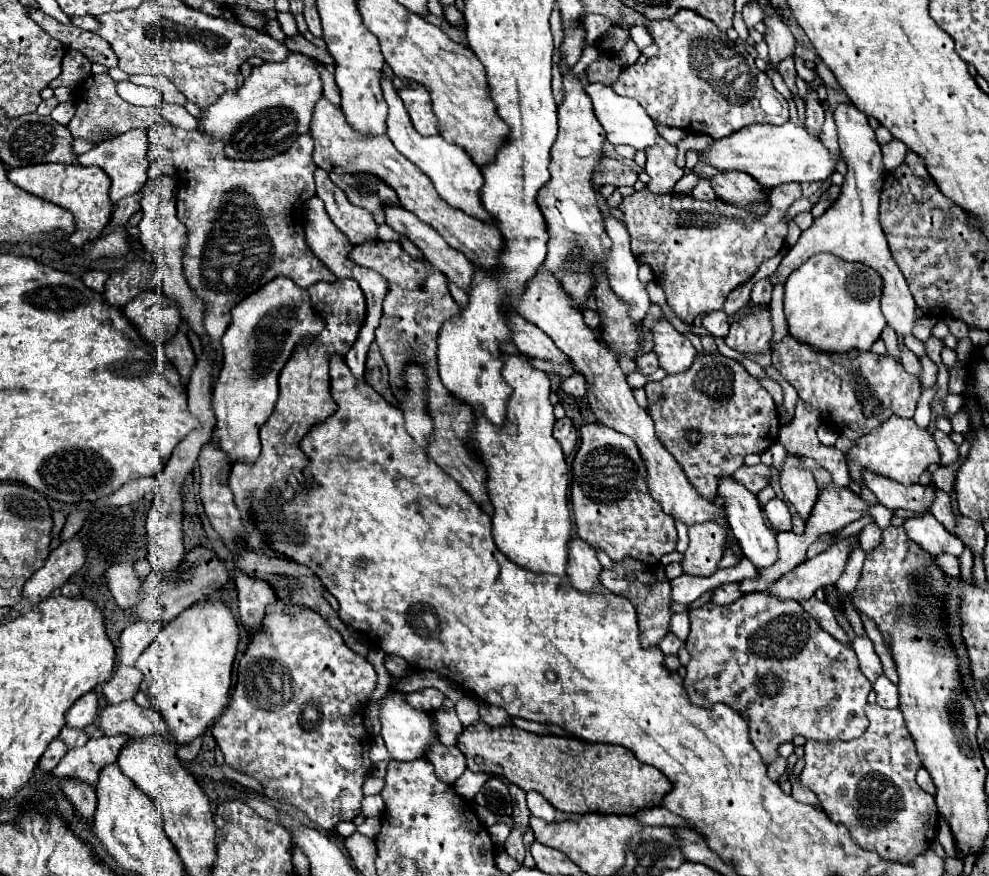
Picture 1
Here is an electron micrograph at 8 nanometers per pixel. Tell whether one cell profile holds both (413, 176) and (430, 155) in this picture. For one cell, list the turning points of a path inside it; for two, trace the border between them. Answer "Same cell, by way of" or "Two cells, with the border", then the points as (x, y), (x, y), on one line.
Two cells, with the border (391, 141), (400, 154), (406, 156), (410, 162), (416, 164), (422, 172), (426, 173), (426, 176), (434, 183), (438, 194), (445, 201)

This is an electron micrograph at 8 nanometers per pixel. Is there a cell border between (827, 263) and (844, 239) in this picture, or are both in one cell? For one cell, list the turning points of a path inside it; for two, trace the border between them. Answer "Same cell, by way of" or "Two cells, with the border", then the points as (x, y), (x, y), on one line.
Two cells, with the border (809, 258), (815, 256), (816, 254), (832, 253), (834, 254), (834, 256), (839, 256), (840, 258), (842, 258), (842, 260), (853, 262)

